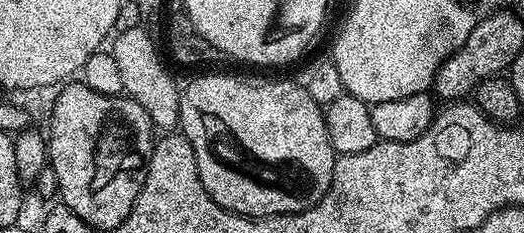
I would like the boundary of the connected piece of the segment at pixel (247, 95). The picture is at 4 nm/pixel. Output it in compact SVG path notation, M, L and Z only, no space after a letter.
M207 73L196 81L191 81L182 86L179 95L179 129L183 136L189 139L193 147L193 155L197 159L197 167L201 175L201 183L205 191L222 209L228 209L242 217L279 217L283 213L303 213L309 207L321 203L321 199L331 189L333 171L335 170L336 152L333 143L329 143L329 131L323 118L325 109L309 95L306 84L295 81L267 81L264 85L254 85L251 81L242 81L239 77L226 77L223 73Z

